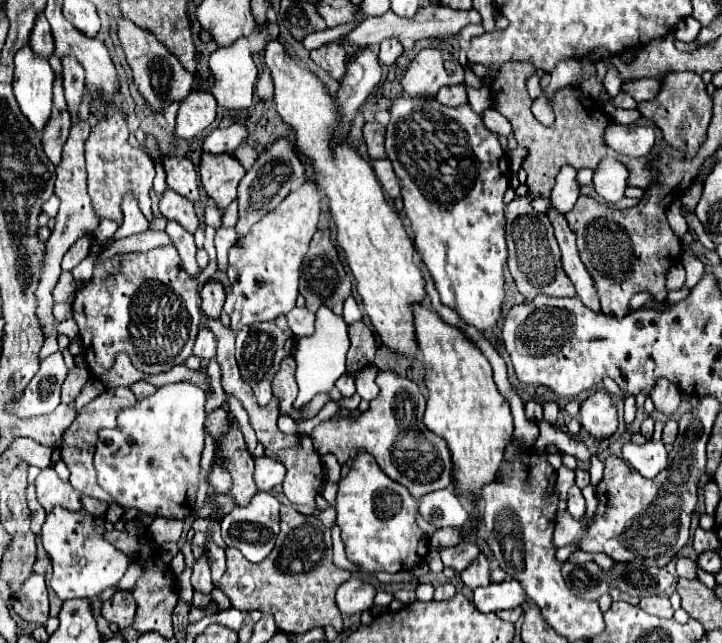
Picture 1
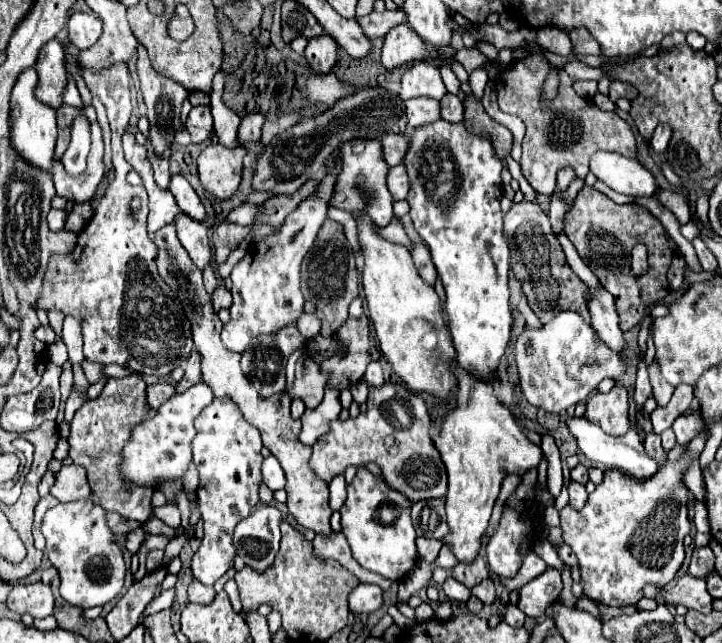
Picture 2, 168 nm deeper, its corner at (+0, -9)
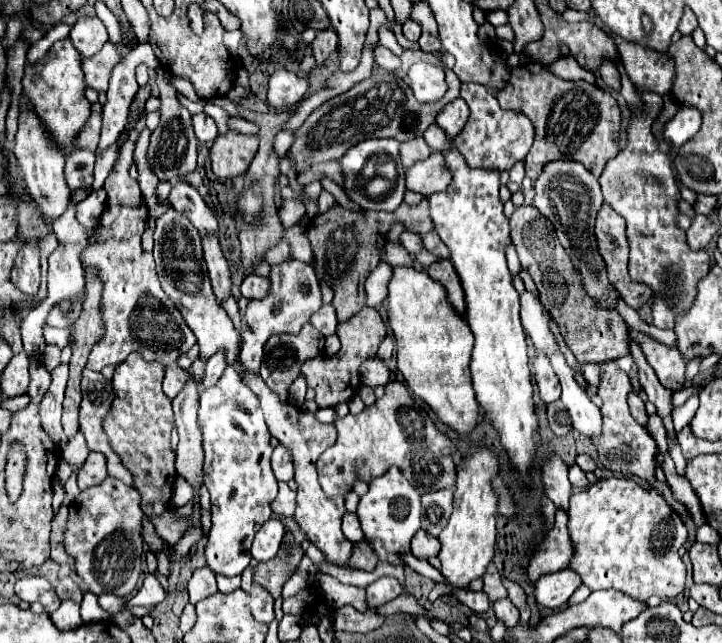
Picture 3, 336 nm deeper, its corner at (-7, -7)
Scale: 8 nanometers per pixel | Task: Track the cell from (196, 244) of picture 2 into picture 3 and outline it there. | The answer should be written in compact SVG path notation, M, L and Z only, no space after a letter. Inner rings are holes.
M215 235L203 237L203 251L205 251L205 263L207 263L207 269L209 269L213 293L217 297L217 303L221 303L231 295L229 263L221 253L221 247L219 247L219 241L217 241Z

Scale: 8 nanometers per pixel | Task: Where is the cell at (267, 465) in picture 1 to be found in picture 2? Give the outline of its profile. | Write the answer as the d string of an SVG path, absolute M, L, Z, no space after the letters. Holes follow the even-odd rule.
M272 455L268 459L264 459L264 463L262 463L262 479L272 491L284 489L284 485L286 485L286 477L284 477L282 465Z

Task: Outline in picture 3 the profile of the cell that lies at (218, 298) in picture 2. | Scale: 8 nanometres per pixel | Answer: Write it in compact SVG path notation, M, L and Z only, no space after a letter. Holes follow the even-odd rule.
M259 275L245 277L245 281L241 285L241 293L243 293L243 297L249 297L249 299L265 297L269 293L269 279L267 277L259 277Z

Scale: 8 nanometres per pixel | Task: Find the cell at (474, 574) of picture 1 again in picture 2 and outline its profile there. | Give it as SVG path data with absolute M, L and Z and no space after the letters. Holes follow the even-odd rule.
M484 579L482 583L478 583L478 585L474 585L472 587L472 595L474 597L478 597L482 603L492 603L494 601L494 597L496 597L496 593L494 593L494 583L490 581L490 579Z

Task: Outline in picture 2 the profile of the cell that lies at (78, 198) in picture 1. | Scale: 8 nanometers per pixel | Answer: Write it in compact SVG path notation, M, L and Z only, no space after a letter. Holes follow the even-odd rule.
M92 123L92 147L88 153L88 167L84 173L72 177L64 171L64 165L60 161L54 161L52 167L52 179L56 185L56 195L64 197L68 203L76 205L76 203L86 203L88 199L92 199L102 173L104 173L104 163L102 163L102 155L104 155L104 143L102 143L102 131L98 123Z

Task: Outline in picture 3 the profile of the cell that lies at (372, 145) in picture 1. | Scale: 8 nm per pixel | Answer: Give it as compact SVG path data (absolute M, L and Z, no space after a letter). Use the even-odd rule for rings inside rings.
M415 137L415 141L401 143L401 163L403 167L411 167L413 163L427 159L431 155L431 147L425 143L423 137Z

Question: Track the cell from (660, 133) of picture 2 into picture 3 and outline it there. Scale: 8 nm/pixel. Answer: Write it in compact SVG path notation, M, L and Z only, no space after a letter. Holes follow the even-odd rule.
M681 105L673 119L665 125L665 139L673 143L673 147L683 145L701 129L701 111L693 105Z

